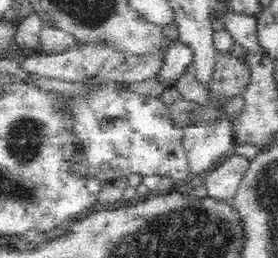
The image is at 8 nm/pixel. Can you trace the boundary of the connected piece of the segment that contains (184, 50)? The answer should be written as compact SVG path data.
M181 40L175 42L167 52L165 67L157 80L166 88L173 88L187 68L191 68L194 55L194 49L189 44Z

